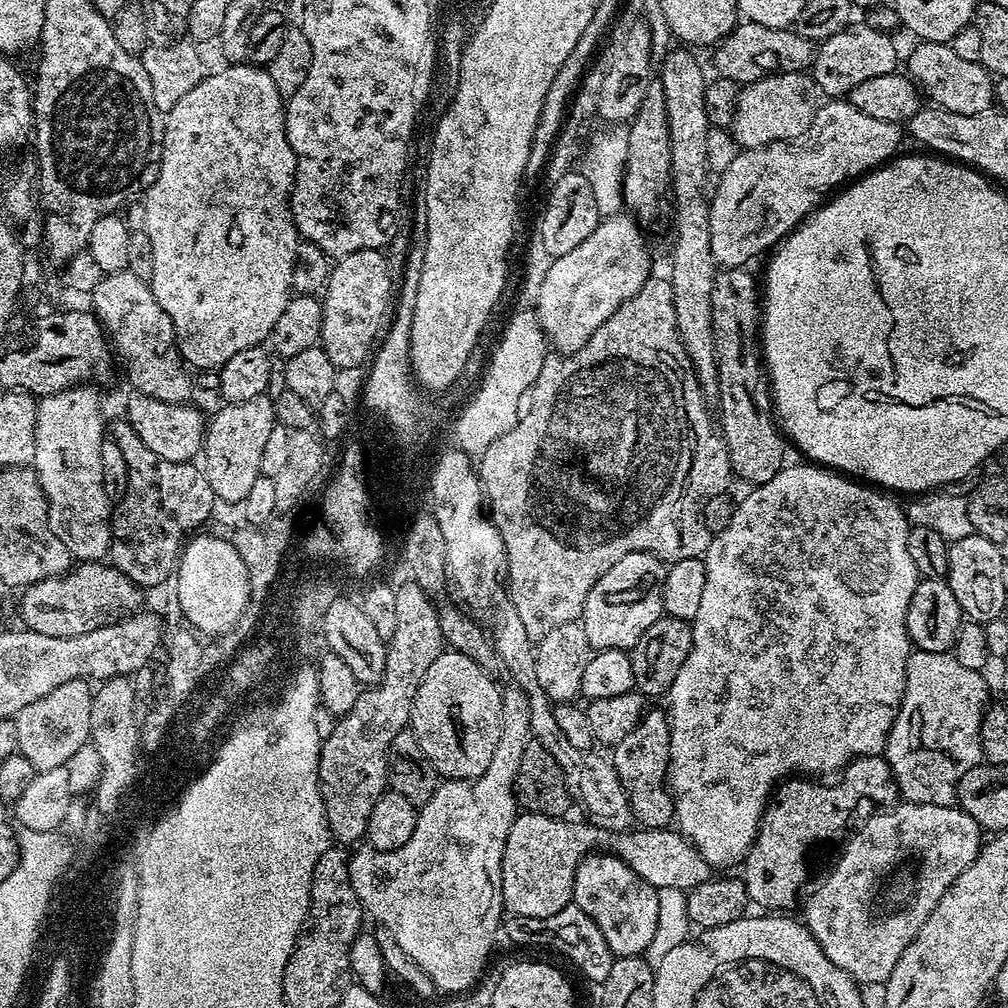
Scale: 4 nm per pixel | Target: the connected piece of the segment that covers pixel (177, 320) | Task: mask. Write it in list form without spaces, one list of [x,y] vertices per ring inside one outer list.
[[[245,62],[242,64],[233,64],[224,66],[221,72],[205,75],[202,82],[198,82],[198,86],[194,86],[194,90],[190,90],[190,94],[186,94],[178,101],[178,106],[174,106],[166,113],[164,122],[164,149],[160,155],[160,169],[156,175],[156,180],[143,193],[144,199],[144,224],[143,231],[148,233],[150,238],[150,246],[154,246],[154,274],[151,278],[152,293],[154,298],[158,298],[158,306],[162,306],[162,310],[166,310],[166,314],[170,318],[170,322],[176,331],[176,346],[180,349],[180,354],[184,358],[185,365],[196,368],[212,368],[218,370],[226,362],[230,362],[230,358],[234,358],[234,354],[239,354],[242,350],[250,350],[251,348],[259,348],[271,337],[274,330],[274,322],[278,322],[282,310],[286,310],[290,297],[293,295],[292,290],[292,271],[294,270],[294,258],[296,257],[296,246],[298,243],[298,233],[296,224],[292,220],[292,183],[296,180],[296,155],[290,146],[290,142],[286,138],[286,130],[284,129],[284,105],[285,101],[278,94],[278,90],[274,86],[274,78],[270,78],[270,74],[263,67],[253,66]]]

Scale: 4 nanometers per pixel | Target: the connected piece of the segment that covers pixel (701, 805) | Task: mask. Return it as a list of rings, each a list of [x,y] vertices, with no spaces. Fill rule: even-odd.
[[[803,462],[786,466],[770,482],[757,484],[748,493],[748,497],[739,501],[734,510],[734,518],[723,530],[715,533],[709,539],[708,549],[705,550],[702,557],[706,566],[706,587],[702,589],[702,599],[698,605],[698,614],[690,622],[692,625],[692,645],[690,654],[686,662],[682,662],[682,670],[678,670],[678,678],[668,687],[666,693],[666,711],[668,714],[668,725],[670,726],[670,763],[668,764],[668,786],[672,793],[672,807],[674,809],[674,824],[679,832],[690,841],[699,852],[700,856],[716,870],[728,870],[731,864],[739,865],[744,857],[748,855],[750,846],[756,837],[756,831],[760,825],[760,819],[764,813],[764,808],[768,804],[768,798],[772,795],[773,788],[782,780],[789,779],[793,774],[816,774],[812,772],[836,772],[839,773],[850,758],[857,756],[879,756],[883,753],[884,747],[888,745],[888,732],[894,726],[896,715],[900,709],[900,703],[906,690],[906,666],[908,657],[912,655],[914,649],[912,641],[908,638],[906,630],[906,610],[910,610],[910,598],[914,598],[914,590],[921,582],[921,574],[918,566],[914,566],[913,560],[910,559],[910,550],[906,547],[906,538],[910,521],[903,507],[899,508],[891,495],[877,490],[864,482],[857,482],[847,475],[841,474],[836,470],[829,470],[824,466],[817,466],[812,462]]]

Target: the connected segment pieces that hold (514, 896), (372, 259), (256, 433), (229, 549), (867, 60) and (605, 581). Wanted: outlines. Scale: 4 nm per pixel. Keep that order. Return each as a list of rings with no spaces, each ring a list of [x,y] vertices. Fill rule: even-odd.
[[[524,810],[510,826],[500,865],[502,898],[505,909],[513,917],[545,920],[571,904],[578,866],[597,845],[604,846],[610,839],[607,828],[597,828],[591,822],[575,824],[568,819]]]
[[[379,248],[358,250],[339,257],[331,265],[328,283],[322,289],[320,300],[322,328],[319,347],[323,348],[337,370],[356,368],[365,359],[364,364],[389,319],[394,304],[394,286],[392,290],[392,272],[384,255]]]
[[[268,395],[250,398],[250,402],[224,404],[210,416],[204,434],[202,467],[217,501],[228,506],[244,501],[250,486],[254,486],[254,478],[260,476],[262,449],[268,441],[270,430],[277,426],[276,406]]]
[[[201,533],[191,537],[181,551],[177,561],[177,570],[174,574],[176,580],[176,598],[178,604],[193,628],[200,626],[208,632],[229,632],[239,622],[243,614],[246,602],[249,600],[249,578],[244,561],[240,554],[234,550],[234,546],[220,537],[214,537]]]
[[[853,22],[847,28],[838,30],[834,38],[819,41],[816,61],[813,62],[810,75],[816,81],[817,89],[825,92],[828,98],[844,98],[854,86],[870,78],[879,78],[882,74],[897,71],[896,44],[887,32],[874,30],[867,22]]]
[[[635,552],[626,554],[626,558],[618,558],[618,562],[614,562],[614,566],[610,566],[598,582],[594,582],[590,594],[586,594],[582,623],[588,645],[593,650],[631,650],[638,638],[642,638],[642,634],[646,634],[646,630],[650,630],[650,626],[665,615],[664,579],[667,573],[665,561],[649,552]]]

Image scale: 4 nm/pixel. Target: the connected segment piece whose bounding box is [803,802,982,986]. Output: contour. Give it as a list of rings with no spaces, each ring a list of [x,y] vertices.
[[[897,802],[876,813],[853,834],[840,852],[832,873],[817,886],[808,900],[803,919],[809,932],[826,954],[846,975],[861,985],[883,985],[890,978],[902,950],[918,934],[930,910],[938,906],[942,894],[978,858],[982,829],[959,806],[934,806]]]

